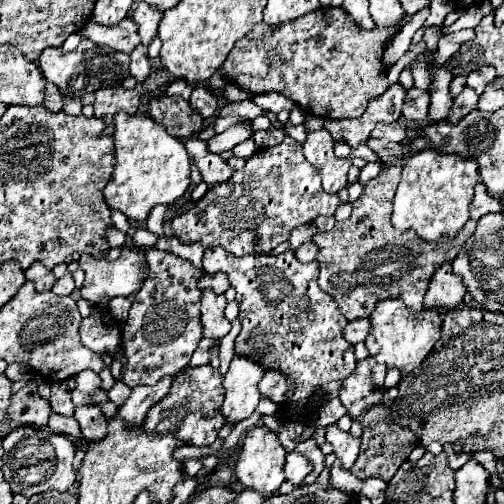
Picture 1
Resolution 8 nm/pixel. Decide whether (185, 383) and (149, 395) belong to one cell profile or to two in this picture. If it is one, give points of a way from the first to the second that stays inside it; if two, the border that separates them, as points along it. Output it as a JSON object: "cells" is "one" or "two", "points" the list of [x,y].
{"cells":"two","points":[[142,424],[149,409],[154,404],[158,404],[168,394],[173,381],[180,372]]}

